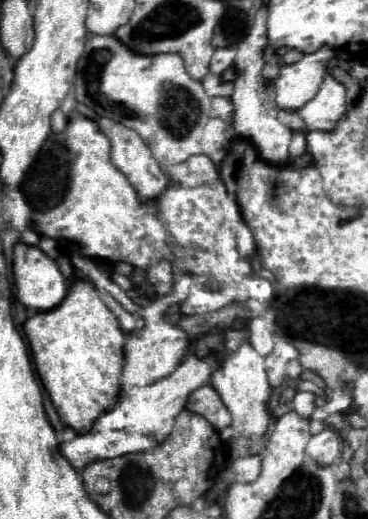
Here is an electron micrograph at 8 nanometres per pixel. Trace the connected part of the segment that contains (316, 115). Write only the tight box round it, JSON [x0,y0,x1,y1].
[298,75,346,131]

